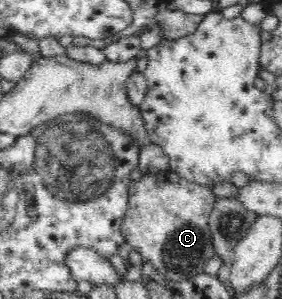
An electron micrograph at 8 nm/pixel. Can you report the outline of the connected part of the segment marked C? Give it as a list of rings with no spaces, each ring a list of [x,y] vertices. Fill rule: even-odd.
[[[171,169],[145,174],[128,187],[128,209],[122,223],[124,241],[150,261],[159,275],[171,281],[191,280],[205,273],[205,265],[215,257],[208,225],[216,196],[209,187],[191,183]]]

